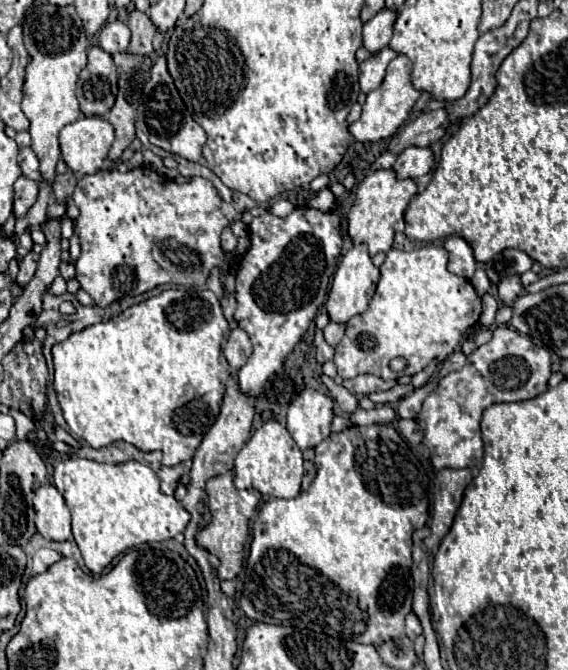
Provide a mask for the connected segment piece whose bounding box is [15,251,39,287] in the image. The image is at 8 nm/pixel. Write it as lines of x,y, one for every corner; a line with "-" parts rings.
29,251
29,253
23,257
23,261
21,261
21,265
19,265
17,279
15,279
19,287
25,287
25,285
31,281
31,277
35,275
37,259
39,259
39,255
37,255
37,253
33,253
33,251

